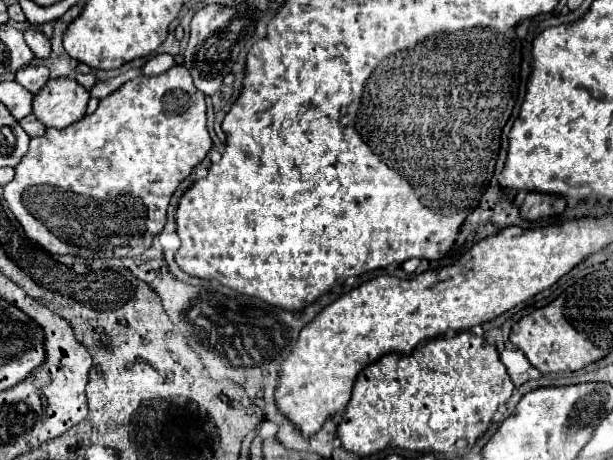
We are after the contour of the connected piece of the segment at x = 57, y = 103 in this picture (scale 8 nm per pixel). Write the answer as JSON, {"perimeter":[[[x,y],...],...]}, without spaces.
{"perimeter":[[[49,79],[33,97],[33,115],[45,127],[65,129],[83,119],[87,101],[89,91],[85,91],[75,79]]]}

